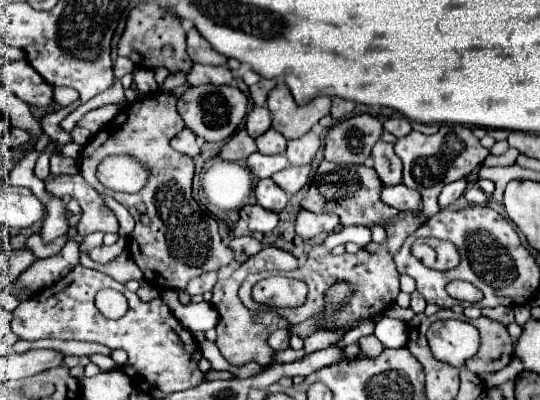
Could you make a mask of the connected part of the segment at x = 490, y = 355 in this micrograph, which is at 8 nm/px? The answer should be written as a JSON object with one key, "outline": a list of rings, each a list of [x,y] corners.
{"outline":[[[485,316],[471,320],[471,324],[481,334],[481,346],[479,352],[465,362],[467,368],[475,374],[497,372],[505,368],[511,362],[511,354],[513,354],[513,340],[507,328],[501,322]]]}

